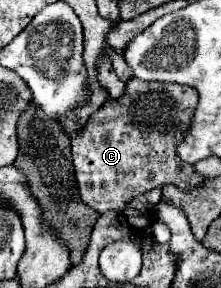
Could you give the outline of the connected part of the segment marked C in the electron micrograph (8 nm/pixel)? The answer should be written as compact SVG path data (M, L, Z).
M130 78L120 100L106 100L104 108L72 138L72 158L80 198L96 212L126 210L128 202L152 188L176 184L182 190L204 182L192 164L176 156L176 144L188 132L198 104L198 92L190 86L142 82Z

